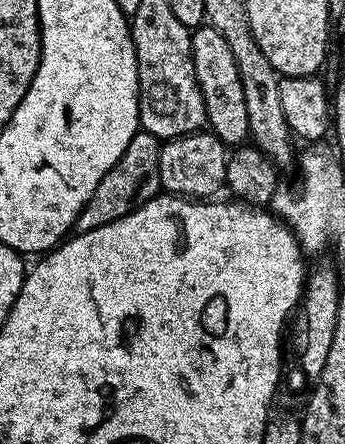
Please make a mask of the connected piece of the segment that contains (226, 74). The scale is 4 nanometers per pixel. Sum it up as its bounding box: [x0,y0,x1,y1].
[191,25,251,148]

